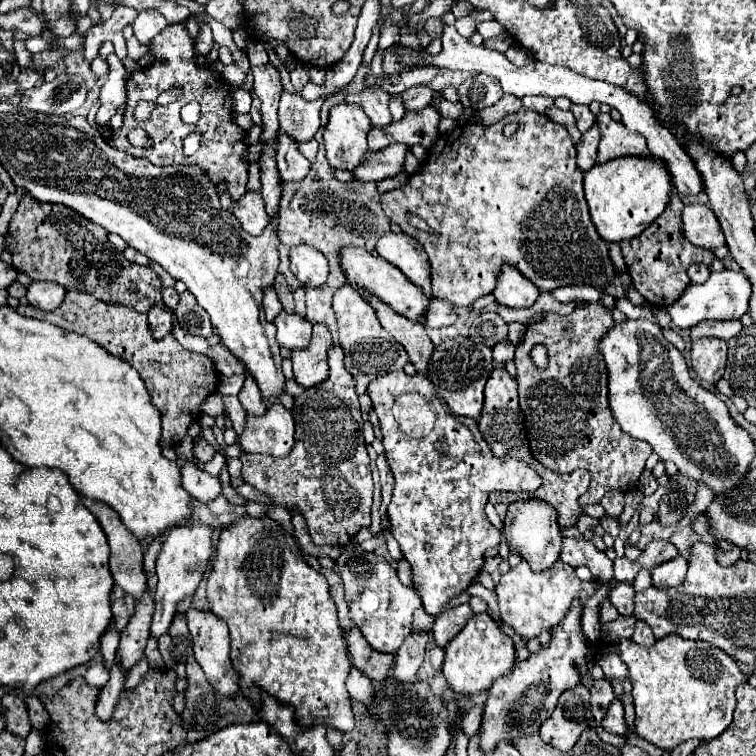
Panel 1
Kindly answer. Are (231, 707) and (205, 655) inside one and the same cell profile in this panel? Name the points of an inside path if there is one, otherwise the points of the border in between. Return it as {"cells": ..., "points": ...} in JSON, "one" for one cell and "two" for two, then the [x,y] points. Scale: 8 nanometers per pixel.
{"cells":"two","points":[[192,655],[201,665],[207,682],[217,692],[228,697],[242,695]]}

